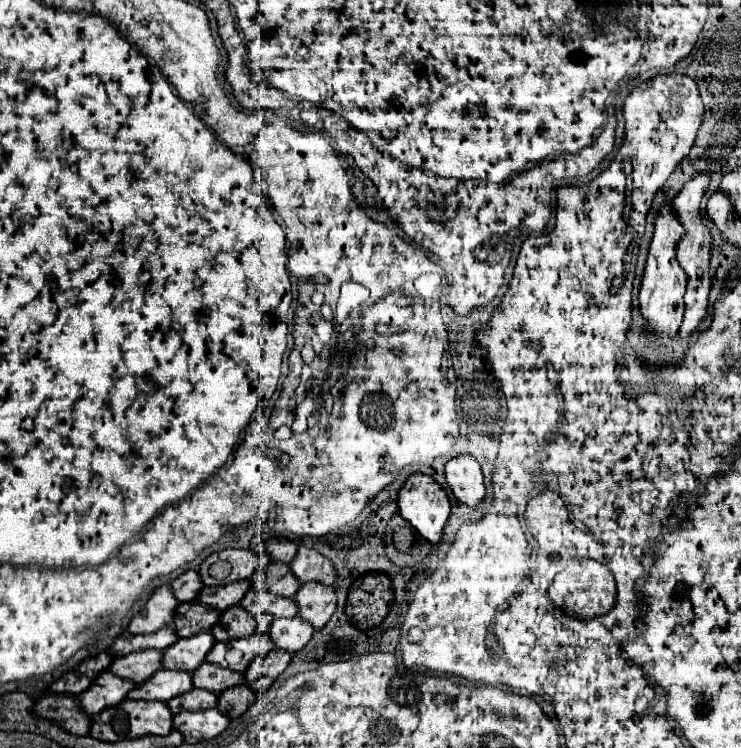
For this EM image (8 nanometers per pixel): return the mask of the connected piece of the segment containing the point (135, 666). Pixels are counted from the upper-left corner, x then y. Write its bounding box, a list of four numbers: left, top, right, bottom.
[109,649,163,683]

